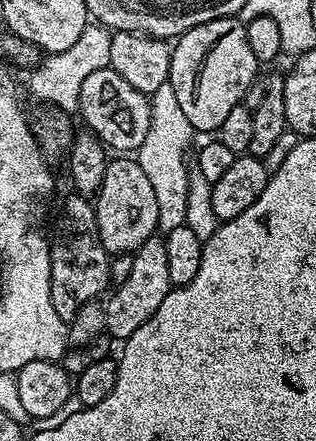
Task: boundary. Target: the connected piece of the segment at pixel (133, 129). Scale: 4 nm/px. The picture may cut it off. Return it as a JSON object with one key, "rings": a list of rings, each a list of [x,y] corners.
{"rings":[[[99,67],[87,75],[76,106],[84,119],[86,128],[96,132],[104,144],[117,153],[133,153],[142,145],[150,121],[150,98],[125,81],[110,67]]]}

